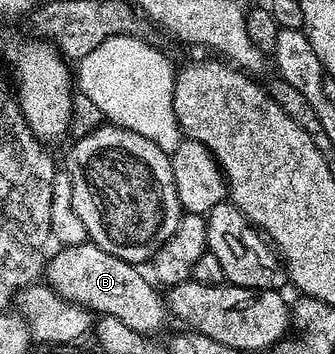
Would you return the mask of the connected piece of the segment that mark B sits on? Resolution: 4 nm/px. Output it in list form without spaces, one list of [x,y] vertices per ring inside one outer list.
[[[90,242],[79,244],[75,248],[60,247],[58,251],[45,264],[46,283],[57,294],[94,313],[121,318],[121,322],[125,322],[125,326],[134,332],[150,334],[159,332],[166,326],[167,320],[169,321],[167,301],[161,292],[159,296],[160,289],[139,273],[142,271],[136,265],[125,262]]]

